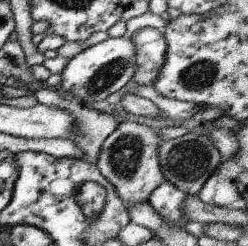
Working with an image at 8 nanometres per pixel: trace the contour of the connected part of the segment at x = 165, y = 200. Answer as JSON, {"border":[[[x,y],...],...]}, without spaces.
{"border":[[[163,180],[148,195],[149,203],[162,215],[168,224],[183,226],[188,221],[182,214],[180,203],[185,194],[172,183]]]}

